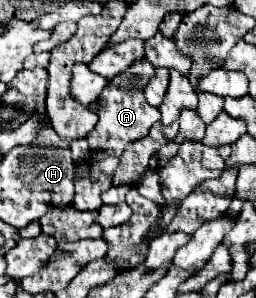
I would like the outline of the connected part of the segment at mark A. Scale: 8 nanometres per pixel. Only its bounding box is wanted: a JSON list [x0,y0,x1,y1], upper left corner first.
[86,60,160,156]

